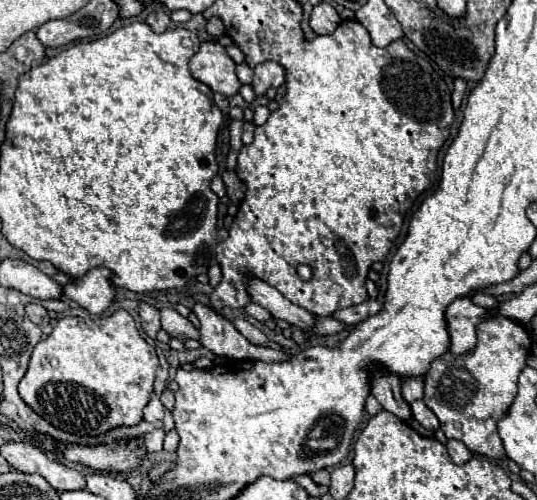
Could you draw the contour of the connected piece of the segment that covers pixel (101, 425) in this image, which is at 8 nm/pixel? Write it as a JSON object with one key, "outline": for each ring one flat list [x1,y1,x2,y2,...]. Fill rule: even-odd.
{"outline":[[115,310,107,318,63,318,55,324,53,332,35,346,27,374,19,382,19,394,53,426,79,436,99,436,117,426,135,426,143,420,143,408,151,398,157,366,155,348,147,344,135,320,125,310]]}

